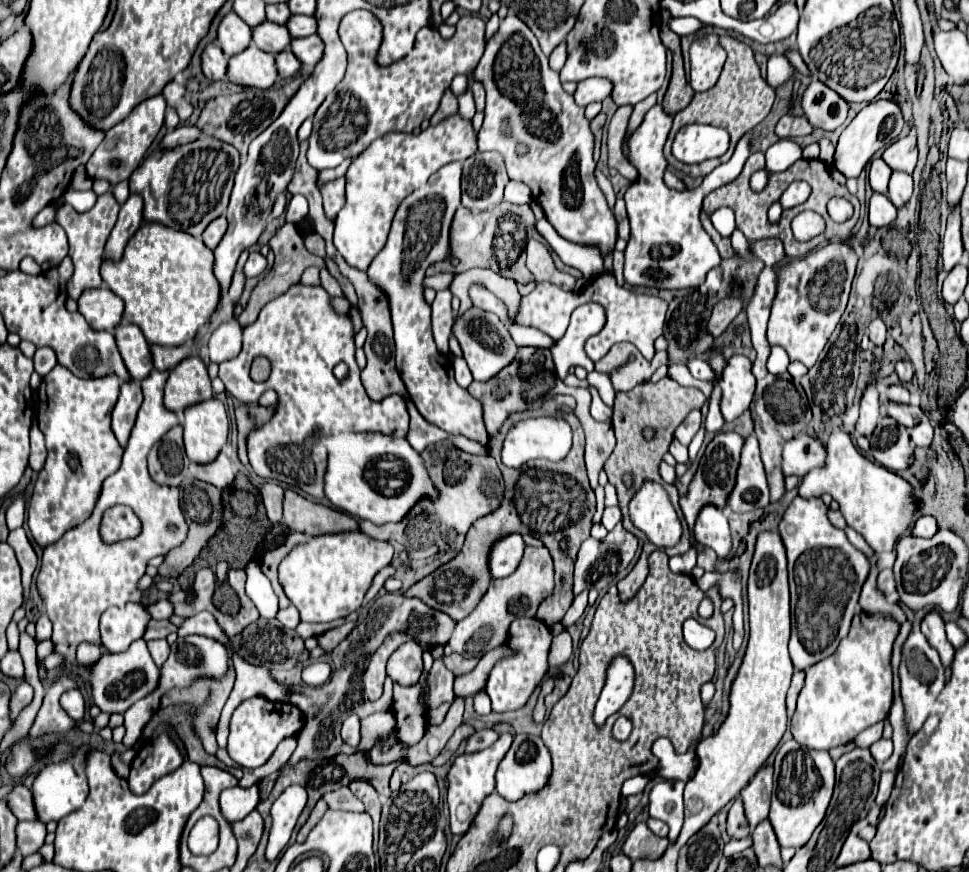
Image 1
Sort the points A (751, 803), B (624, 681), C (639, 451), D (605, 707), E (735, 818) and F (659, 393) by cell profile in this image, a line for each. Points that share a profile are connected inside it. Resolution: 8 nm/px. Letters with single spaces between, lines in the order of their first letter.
A
B D
C F
E

